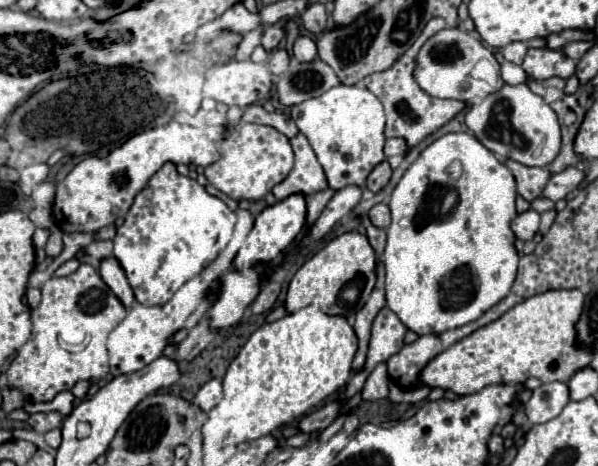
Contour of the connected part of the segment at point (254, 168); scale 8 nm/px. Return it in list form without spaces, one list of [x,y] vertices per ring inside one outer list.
[[[239,122],[227,128],[225,138],[219,144],[219,160],[205,168],[205,178],[213,184],[219,192],[227,194],[229,198],[241,200],[261,200],[265,194],[273,190],[293,168],[293,150],[289,138],[277,132],[271,126],[261,124],[247,124]]]

